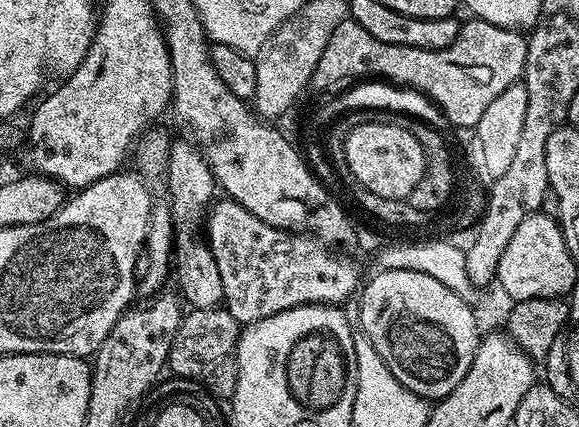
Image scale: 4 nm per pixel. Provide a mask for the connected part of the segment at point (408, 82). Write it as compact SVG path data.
M347 18L340 22L340 26L336 26L336 30L332 30L332 38L328 38L328 46L324 46L324 54L320 54L320 62L314 71L312 88L313 91L337 94L367 78L377 78L379 81L422 92L438 105L454 128L456 126L470 130L480 122L484 110L488 110L488 105L493 100L504 94L508 86L522 80L522 72L526 69L526 42L527 37L521 31L501 28L487 20L470 18L467 24L465 21L459 27L457 38L448 46L440 50L420 50L416 46L392 46L388 42L380 42L379 39L372 38L364 26Z

